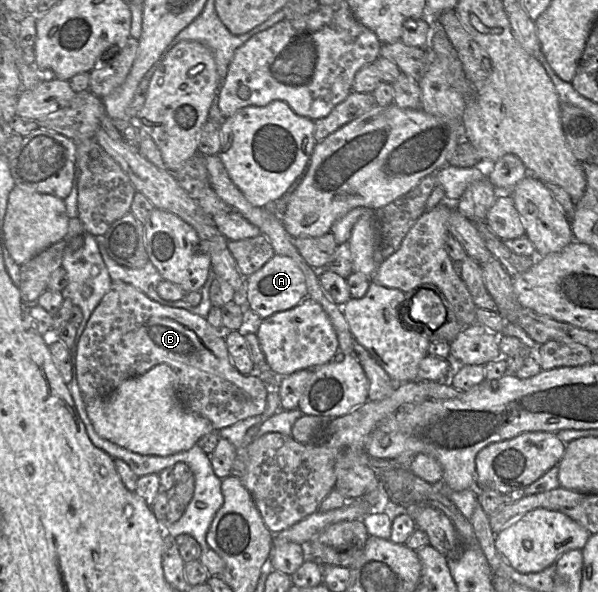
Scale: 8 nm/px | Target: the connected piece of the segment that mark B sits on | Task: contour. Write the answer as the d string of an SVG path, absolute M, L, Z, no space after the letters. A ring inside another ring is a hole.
M115 281L111 283L109 291L102 298L98 306L90 316L86 328L80 338L77 354L76 354L76 371L78 385L83 396L83 400L104 398L111 394L123 381L128 378L142 375L159 364L170 366L176 374L175 390L180 403L189 411L207 419L213 429L220 430L229 427L239 421L245 420L253 416L262 416L267 406L267 396L270 391L268 385L257 374L243 375L233 365L226 345L226 331L213 327L206 317L193 314L182 308L172 308L161 305L160 303L150 299L146 294L138 290L131 284Z

